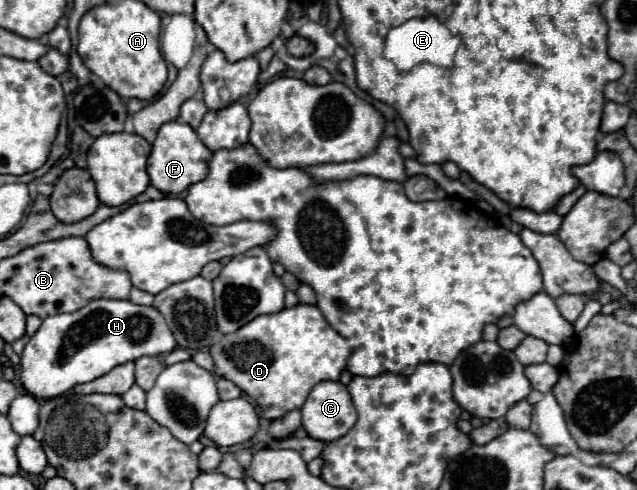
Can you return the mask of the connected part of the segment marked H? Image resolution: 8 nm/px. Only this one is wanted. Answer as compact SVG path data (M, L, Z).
M99 298L99 300L91 300L87 306L75 312L63 312L63 314L47 316L43 320L39 330L31 336L31 340L21 352L19 382L25 388L25 392L35 396L37 400L51 400L51 398L65 394L77 384L91 382L107 374L111 368L119 364L135 362L137 358L143 358L143 356L159 356L159 354L171 352L175 346L177 346L175 336L155 306L139 306L129 300Z

